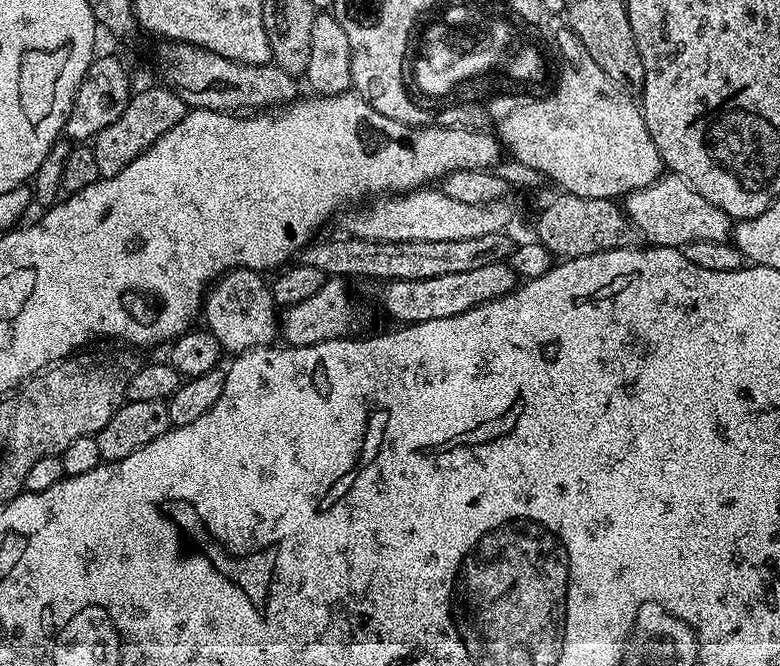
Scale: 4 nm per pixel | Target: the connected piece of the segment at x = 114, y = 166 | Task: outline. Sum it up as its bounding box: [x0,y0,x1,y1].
[90,86,190,177]

